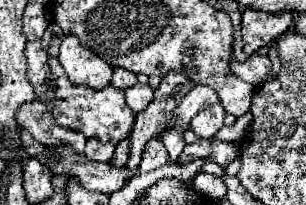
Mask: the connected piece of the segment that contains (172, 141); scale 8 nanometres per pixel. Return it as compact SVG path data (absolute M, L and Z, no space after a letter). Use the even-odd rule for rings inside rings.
M165 131L163 133L163 143L165 143L167 151L169 151L169 163L179 165L179 155L181 155L181 151L185 147L183 133L181 135L173 135L173 131Z

